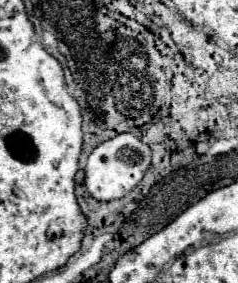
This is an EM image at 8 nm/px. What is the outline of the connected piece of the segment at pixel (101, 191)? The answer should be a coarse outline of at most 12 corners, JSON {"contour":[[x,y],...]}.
{"contour":[[118,134],[88,156],[84,184],[96,200],[138,186],[150,148]]}

